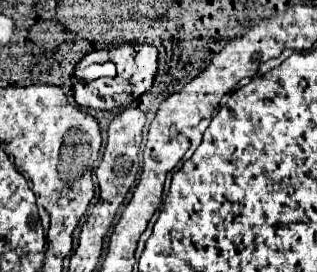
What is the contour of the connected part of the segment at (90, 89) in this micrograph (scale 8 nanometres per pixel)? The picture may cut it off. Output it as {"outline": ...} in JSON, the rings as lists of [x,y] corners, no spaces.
{"outline":[[[141,44],[141,46],[119,46],[119,48],[111,48],[111,50],[95,50],[91,54],[87,54],[77,66],[75,70],[81,70],[81,68],[87,68],[89,64],[95,64],[95,62],[117,62],[117,76],[115,78],[97,78],[93,82],[73,82],[73,96],[77,100],[79,106],[85,106],[85,108],[97,108],[97,110],[111,110],[111,108],[117,108],[117,106],[129,106],[131,102],[135,102],[143,92],[147,92],[153,84],[153,78],[155,78],[155,72],[157,72],[157,48],[155,46],[149,46],[149,44]]]}

